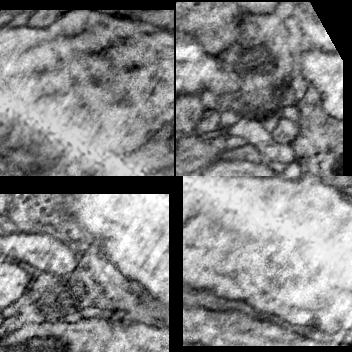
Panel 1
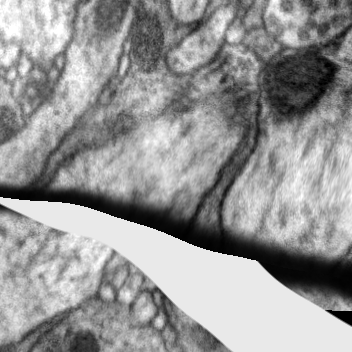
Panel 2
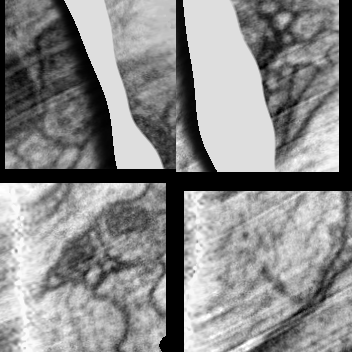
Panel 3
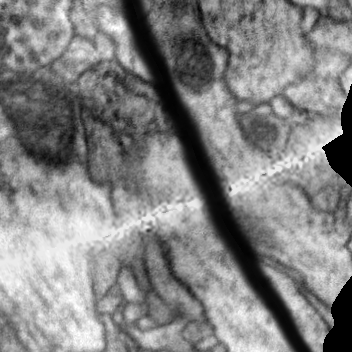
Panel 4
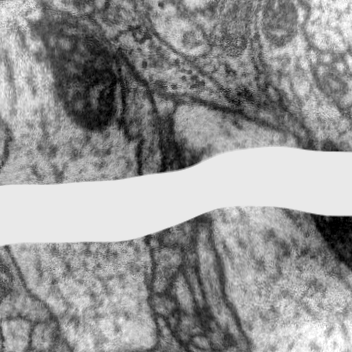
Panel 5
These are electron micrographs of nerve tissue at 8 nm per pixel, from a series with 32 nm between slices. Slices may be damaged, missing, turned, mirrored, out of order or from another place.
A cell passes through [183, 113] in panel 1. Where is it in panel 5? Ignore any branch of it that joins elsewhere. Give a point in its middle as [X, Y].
[167, 261]

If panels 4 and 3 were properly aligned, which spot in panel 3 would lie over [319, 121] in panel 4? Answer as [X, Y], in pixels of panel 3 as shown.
[129, 260]

